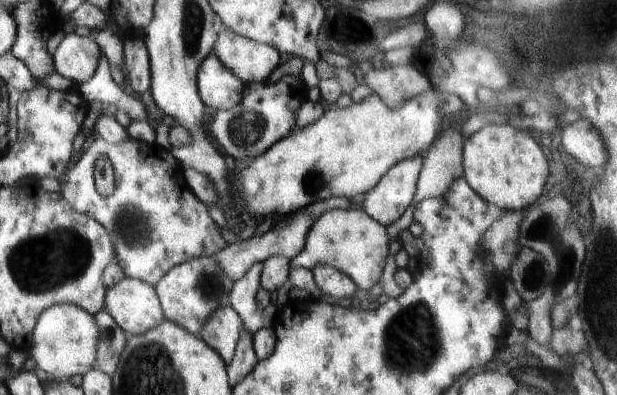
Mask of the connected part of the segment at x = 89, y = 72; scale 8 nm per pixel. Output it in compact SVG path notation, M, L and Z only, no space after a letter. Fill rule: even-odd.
M75 32L60 43L54 56L58 73L72 79L77 87L96 74L105 57L92 35L81 36Z

